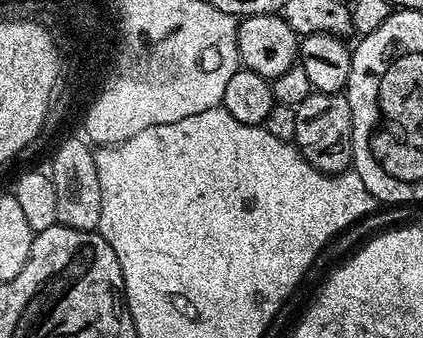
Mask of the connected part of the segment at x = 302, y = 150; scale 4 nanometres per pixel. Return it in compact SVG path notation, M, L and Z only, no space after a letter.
M313 91L301 104L295 106L295 114L297 115L297 131L293 144L298 149L299 154L322 173L334 175L348 172L353 165L351 159L353 115L349 111L346 96L343 93L316 93Z

